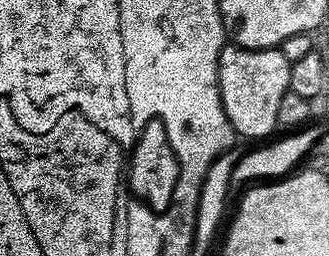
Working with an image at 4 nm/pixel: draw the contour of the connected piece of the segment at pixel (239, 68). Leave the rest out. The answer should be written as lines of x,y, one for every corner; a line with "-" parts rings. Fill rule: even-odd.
235,43
225,44
224,50
219,53
218,60
216,62
216,79
218,82
218,88
220,90
220,102
222,103
222,107
224,108
224,110
226,111
226,115
230,119
232,128
236,130
237,134
239,134
241,138
264,137
260,139
268,139
273,136
273,134
271,135
272,132
277,132
278,126
276,124
276,120
278,119
278,107
282,104
282,97
290,91
288,84
290,83
291,66
292,62
286,59
286,55
282,55
282,51
278,47
275,49
244,49
240,45

